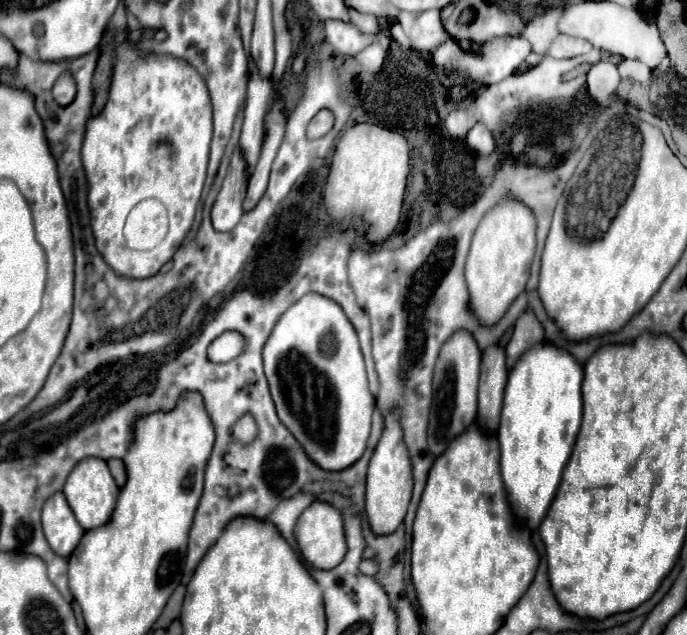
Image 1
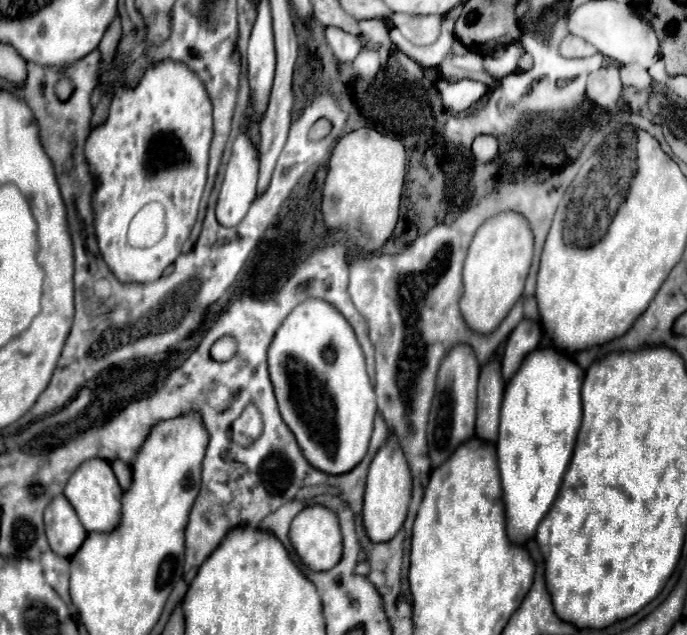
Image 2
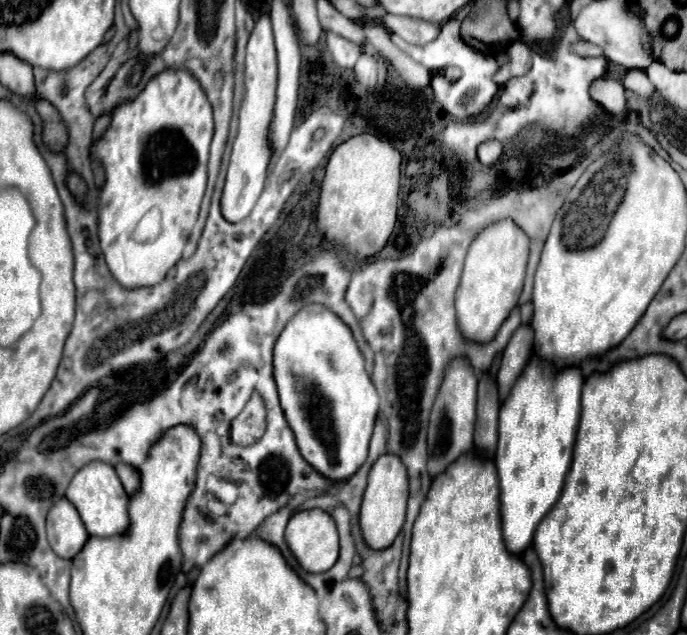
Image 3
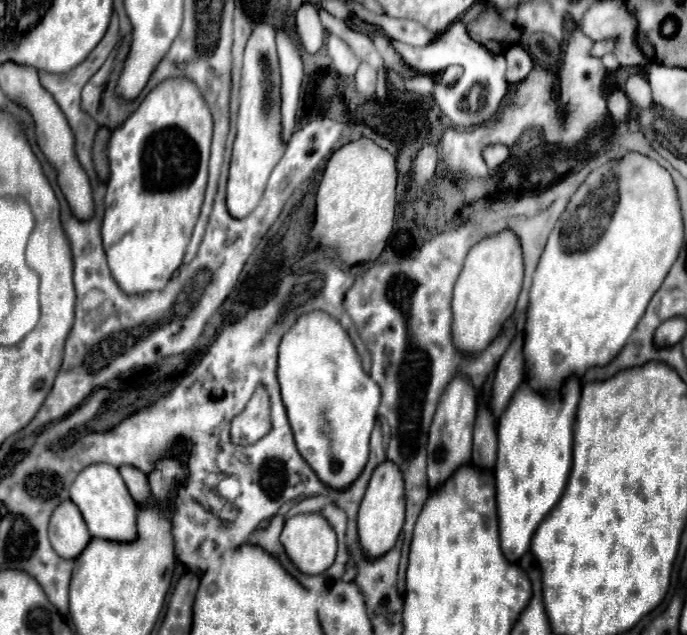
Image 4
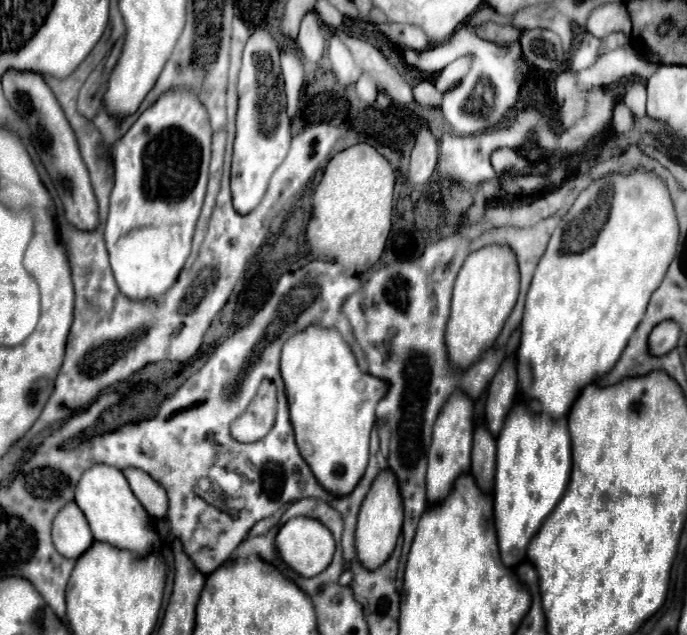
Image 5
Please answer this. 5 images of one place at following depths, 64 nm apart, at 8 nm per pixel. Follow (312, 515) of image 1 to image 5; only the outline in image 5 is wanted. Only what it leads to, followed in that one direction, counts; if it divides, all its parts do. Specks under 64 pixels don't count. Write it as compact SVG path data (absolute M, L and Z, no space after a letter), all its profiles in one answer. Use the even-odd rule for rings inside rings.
M300 516L300 518L288 520L280 528L280 532L276 536L276 548L282 556L282 560L292 570L296 570L300 576L316 576L316 572L324 572L324 568L328 568L328 564L332 562L336 542L334 542L332 532L322 522L318 522L316 518Z

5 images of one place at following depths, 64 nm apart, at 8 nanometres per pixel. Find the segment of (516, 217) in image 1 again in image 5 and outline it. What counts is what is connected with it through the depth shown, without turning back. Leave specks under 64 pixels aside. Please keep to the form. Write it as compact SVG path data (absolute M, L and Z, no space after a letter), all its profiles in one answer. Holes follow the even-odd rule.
M490 244L468 254L452 292L452 310L446 326L446 344L450 364L454 368L468 368L484 356L484 352L496 342L506 318L510 316L518 300L520 268L516 254L508 246Z

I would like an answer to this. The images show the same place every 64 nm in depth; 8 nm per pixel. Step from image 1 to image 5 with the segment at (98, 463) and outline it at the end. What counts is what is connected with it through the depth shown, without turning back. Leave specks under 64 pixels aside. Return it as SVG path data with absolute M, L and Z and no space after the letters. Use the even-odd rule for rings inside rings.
M94 464L88 470L84 470L84 474L80 476L80 480L74 488L74 502L84 512L94 540L108 542L116 548L136 550L142 556L144 556L144 552L160 548L158 534L148 530L148 526L146 526L148 524L148 512L136 500L124 474L118 468L106 466L106 464Z

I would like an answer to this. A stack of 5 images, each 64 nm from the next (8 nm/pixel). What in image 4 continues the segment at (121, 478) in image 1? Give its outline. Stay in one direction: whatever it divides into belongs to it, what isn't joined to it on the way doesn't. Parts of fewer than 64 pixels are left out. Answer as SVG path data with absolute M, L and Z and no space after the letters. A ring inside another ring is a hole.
M120 466L120 476L130 492L130 496L136 502L152 502L150 500L150 488L148 488L148 478L144 472L132 468L132 466Z

